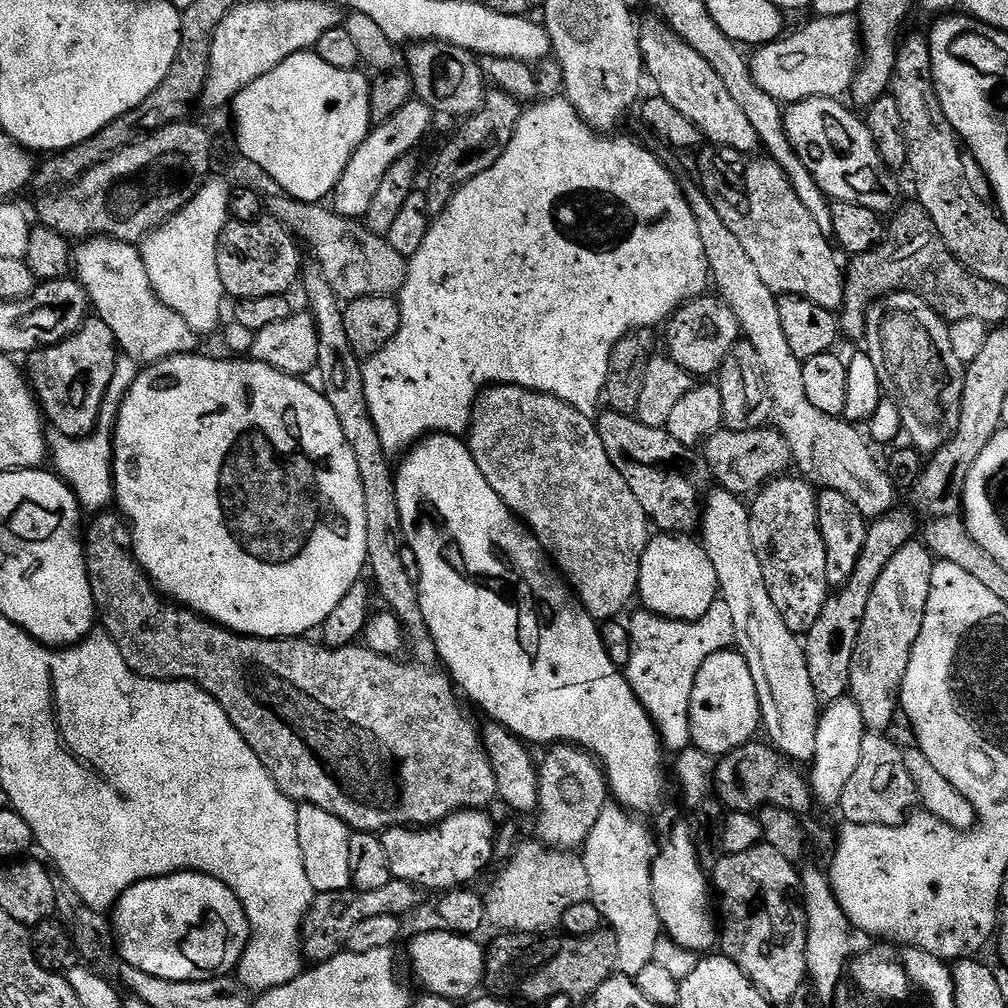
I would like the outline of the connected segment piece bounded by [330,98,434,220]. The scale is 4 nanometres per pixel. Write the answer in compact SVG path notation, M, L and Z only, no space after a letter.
M413 98L406 102L406 106L402 106L402 110L398 110L398 114L394 114L394 118L390 118L390 122L382 122L369 131L362 146L354 150L335 192L330 197L339 216L344 216L347 220L367 217L370 202L374 202L374 194L378 190L378 185L382 183L386 170L390 170L390 166L394 166L394 162L398 162L403 156L417 151L416 147L423 142L424 135L432 128L432 118L434 111L431 106Z

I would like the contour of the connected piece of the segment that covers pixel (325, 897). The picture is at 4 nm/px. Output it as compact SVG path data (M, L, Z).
M393 878L382 886L382 890L358 892L321 892L313 899L312 908L304 916L302 929L302 951L309 961L321 964L334 958L339 952L345 951L350 933L358 922L366 918L382 918L383 916L407 917L407 912L412 912L419 902L421 893L415 884L407 884Z

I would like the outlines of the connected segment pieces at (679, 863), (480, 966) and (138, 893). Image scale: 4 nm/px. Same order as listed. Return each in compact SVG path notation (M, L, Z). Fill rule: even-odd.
M676 824L668 832L664 844L659 845L656 858L652 861L652 889L654 890L654 906L658 910L658 918L660 919L661 929L674 942L678 942L678 946L682 946L686 950L697 954L704 954L709 951L708 948L717 943L718 940L718 924L708 913L708 892L710 896L710 880L706 875L705 869L700 867L700 859L696 853L697 841L692 840L693 829L687 828L684 824Z
M443 930L418 933L408 944L408 964L412 967L417 982L424 987L423 991L429 996L441 996L443 1000L453 1002L459 1002L459 1000L464 1002L475 997L484 984L484 957L486 955L485 945L480 945L478 941L479 939L471 936L459 936Z
M175 872L169 876L159 876L158 878L150 878L138 882L134 886L130 886L120 895L120 900L116 904L114 911L110 916L110 928L114 933L114 944L120 947L120 960L125 964L134 966L138 970L146 970L146 974L154 974L154 978L166 978L174 982L190 982L191 980L215 980L224 978L229 975L228 972L237 967L240 963L240 955L244 953L244 947L248 945L250 935L250 925L248 923L248 915L242 906L242 902L234 894L234 890L230 890L230 886L226 886L222 882L218 882L218 878L207 876L201 872Z

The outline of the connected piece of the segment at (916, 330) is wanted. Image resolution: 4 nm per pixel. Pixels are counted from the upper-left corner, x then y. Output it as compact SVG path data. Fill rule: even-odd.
M891 292L883 296L868 310L864 322L863 347L870 362L878 369L878 382L883 395L896 405L900 415L900 427L910 439L911 447L921 454L931 454L958 430L958 418L962 406L965 364L958 362L954 349L950 347L950 324L938 315L925 300L909 292Z

